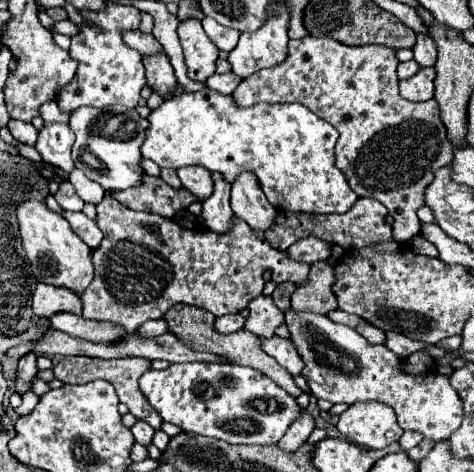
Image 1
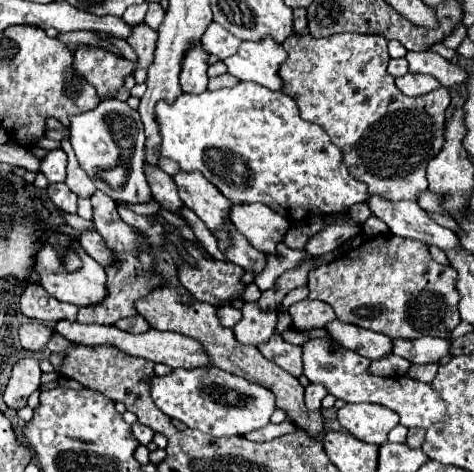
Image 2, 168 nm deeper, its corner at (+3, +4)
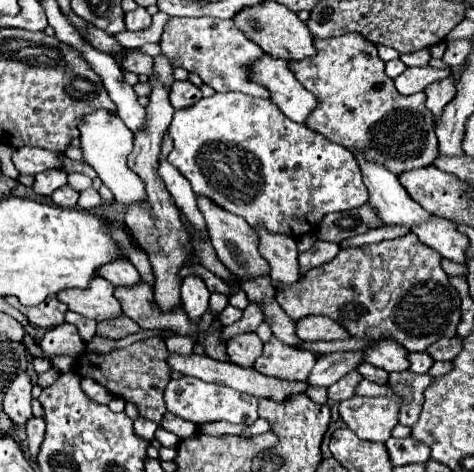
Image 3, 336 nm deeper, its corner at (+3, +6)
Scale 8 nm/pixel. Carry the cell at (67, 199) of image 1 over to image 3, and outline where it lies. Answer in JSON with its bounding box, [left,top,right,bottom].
[51,185,79,209]

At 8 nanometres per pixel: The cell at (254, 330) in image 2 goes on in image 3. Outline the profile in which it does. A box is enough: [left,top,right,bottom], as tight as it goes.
[227,333,263,367]

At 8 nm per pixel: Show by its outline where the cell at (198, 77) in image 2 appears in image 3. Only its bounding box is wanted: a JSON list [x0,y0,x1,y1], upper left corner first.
[169,81,201,109]

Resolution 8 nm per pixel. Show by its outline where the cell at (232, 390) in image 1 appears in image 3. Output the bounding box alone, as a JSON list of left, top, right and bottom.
[165,377,257,425]

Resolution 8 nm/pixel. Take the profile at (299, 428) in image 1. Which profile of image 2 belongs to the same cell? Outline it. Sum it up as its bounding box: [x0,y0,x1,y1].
[305,383,327,409]

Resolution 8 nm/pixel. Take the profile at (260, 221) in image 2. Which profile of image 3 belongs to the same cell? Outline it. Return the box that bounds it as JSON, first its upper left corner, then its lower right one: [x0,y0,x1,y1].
[253,225,299,285]

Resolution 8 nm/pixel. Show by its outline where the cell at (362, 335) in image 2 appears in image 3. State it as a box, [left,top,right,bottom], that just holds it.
[363,339,409,371]

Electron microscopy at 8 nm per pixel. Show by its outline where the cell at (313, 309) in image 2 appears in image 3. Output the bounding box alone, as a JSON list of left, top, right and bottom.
[297,315,351,341]

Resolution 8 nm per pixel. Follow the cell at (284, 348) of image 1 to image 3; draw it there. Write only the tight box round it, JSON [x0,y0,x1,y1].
[255,337,315,381]

